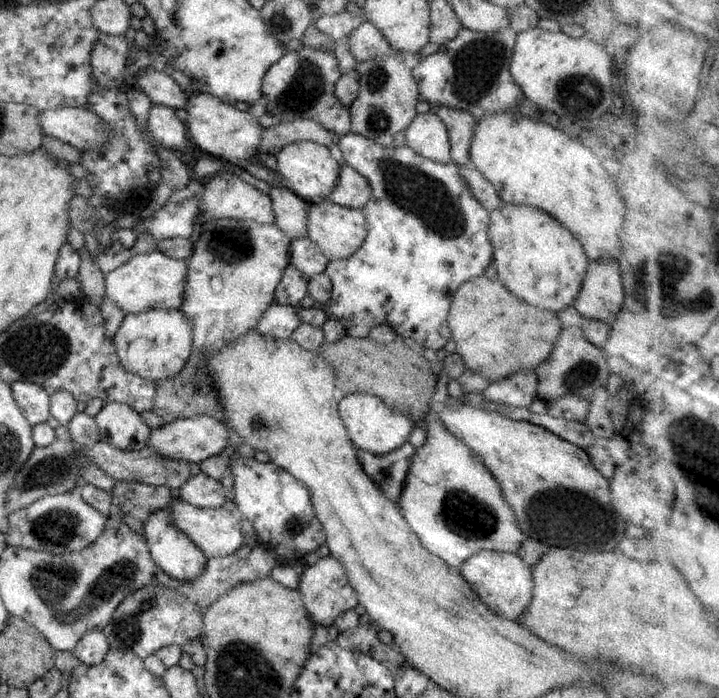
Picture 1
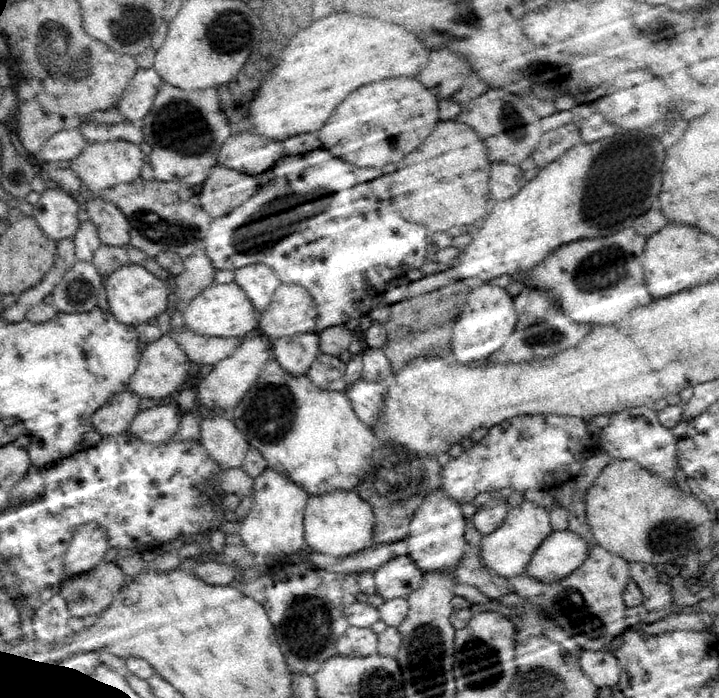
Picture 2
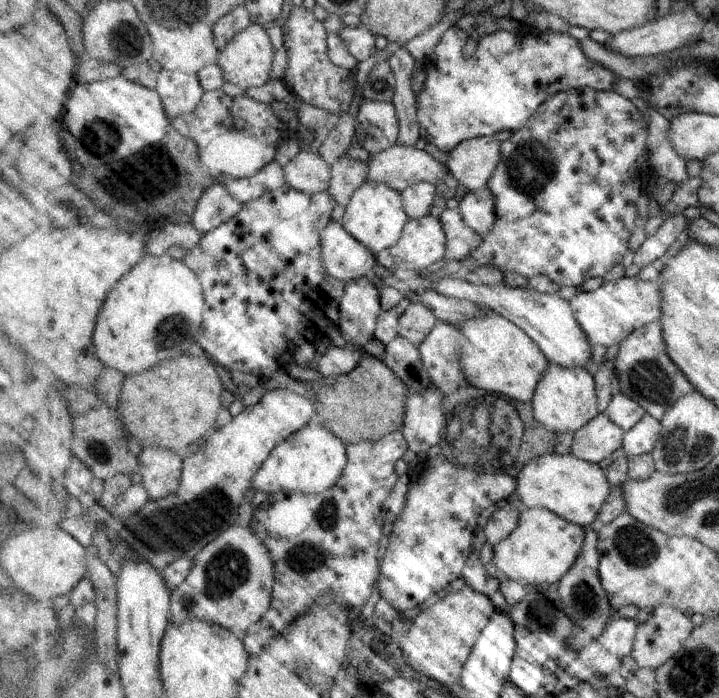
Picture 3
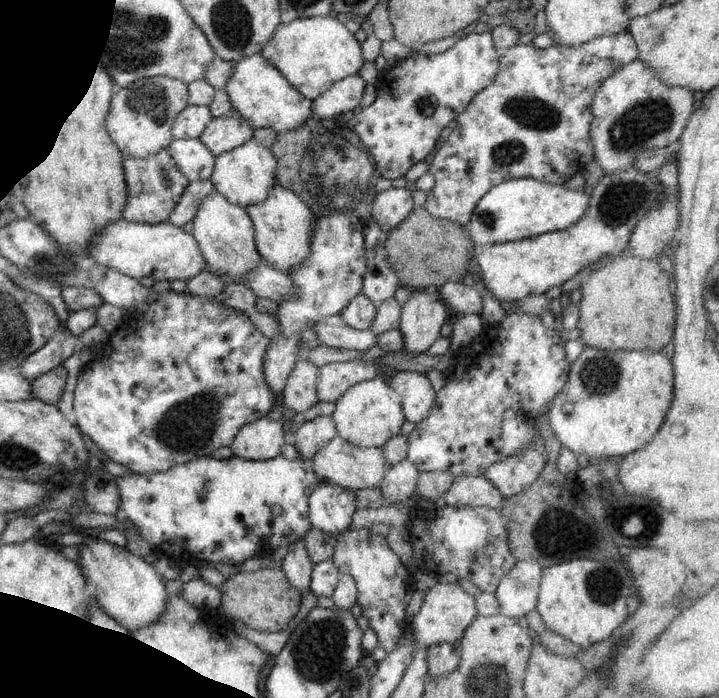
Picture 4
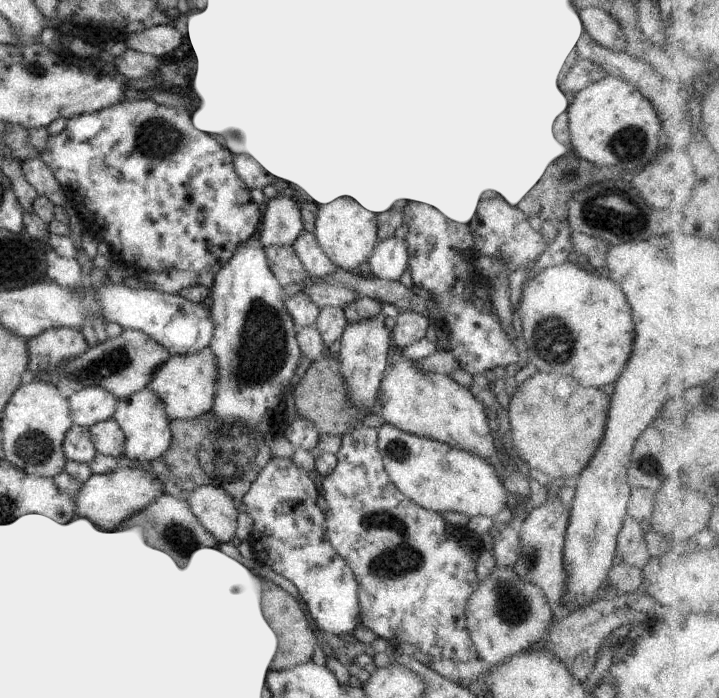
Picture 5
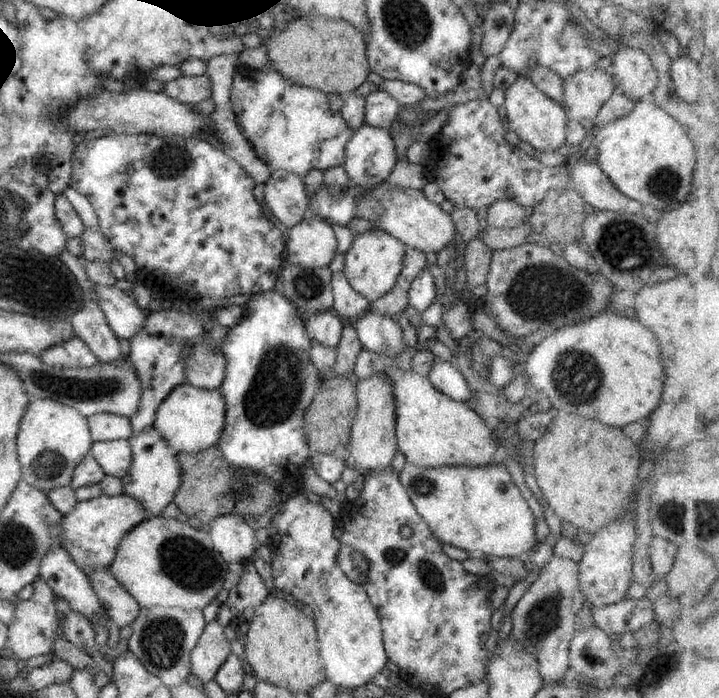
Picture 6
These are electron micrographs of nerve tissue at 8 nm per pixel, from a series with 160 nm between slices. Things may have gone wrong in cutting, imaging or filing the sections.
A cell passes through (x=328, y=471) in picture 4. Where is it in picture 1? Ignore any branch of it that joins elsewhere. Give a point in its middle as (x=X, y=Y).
(x=218, y=129)

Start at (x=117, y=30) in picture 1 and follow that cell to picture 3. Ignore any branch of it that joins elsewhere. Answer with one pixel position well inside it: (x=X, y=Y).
(x=673, y=30)

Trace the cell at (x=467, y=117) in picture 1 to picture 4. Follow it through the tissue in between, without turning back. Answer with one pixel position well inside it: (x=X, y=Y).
(x=515, y=475)

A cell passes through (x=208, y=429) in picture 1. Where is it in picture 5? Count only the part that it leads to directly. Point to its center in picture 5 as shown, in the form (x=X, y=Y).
(x=107, y=500)

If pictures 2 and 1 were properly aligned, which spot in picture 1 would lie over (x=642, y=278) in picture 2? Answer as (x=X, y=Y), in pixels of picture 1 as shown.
(x=476, y=560)

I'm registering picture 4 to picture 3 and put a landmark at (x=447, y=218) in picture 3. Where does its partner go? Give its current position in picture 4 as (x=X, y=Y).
(x=297, y=395)

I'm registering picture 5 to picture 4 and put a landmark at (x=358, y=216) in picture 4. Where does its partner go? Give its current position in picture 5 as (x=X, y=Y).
(x=269, y=408)

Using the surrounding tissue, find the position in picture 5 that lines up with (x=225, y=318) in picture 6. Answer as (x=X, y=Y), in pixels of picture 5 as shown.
(x=203, y=293)

